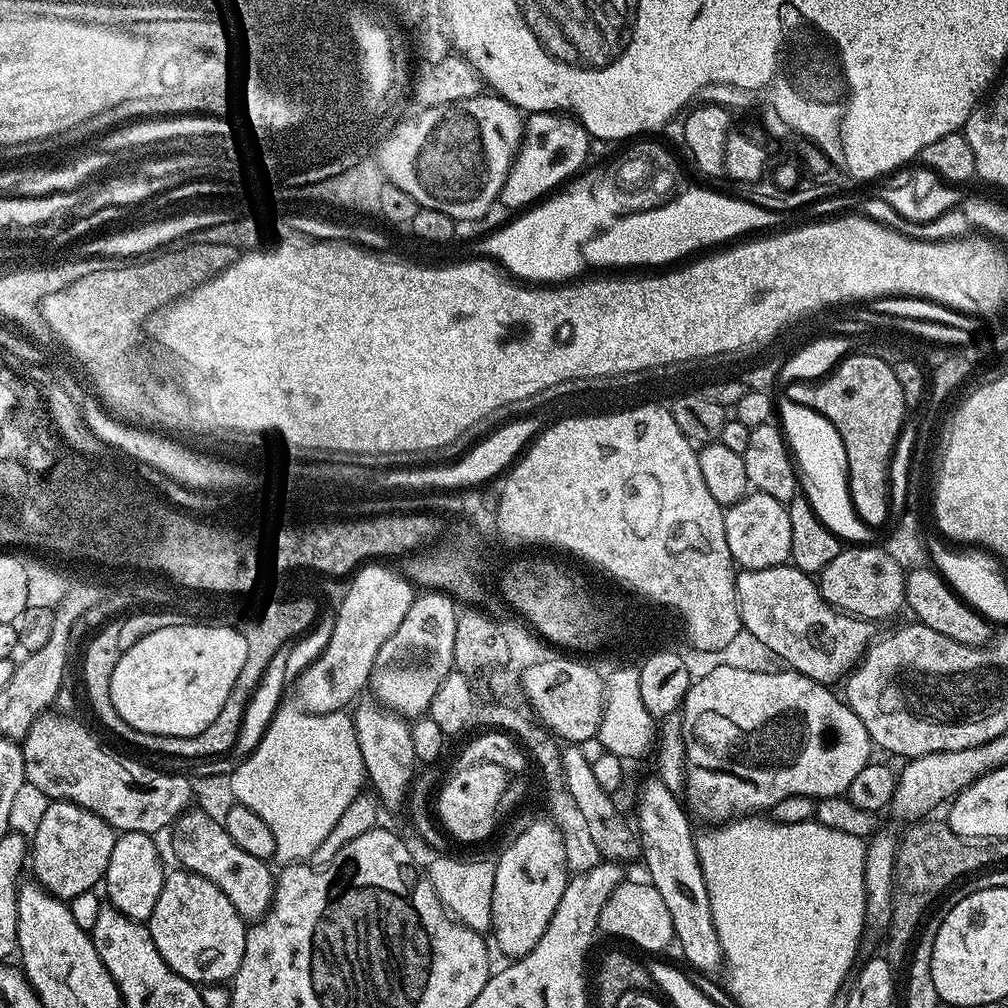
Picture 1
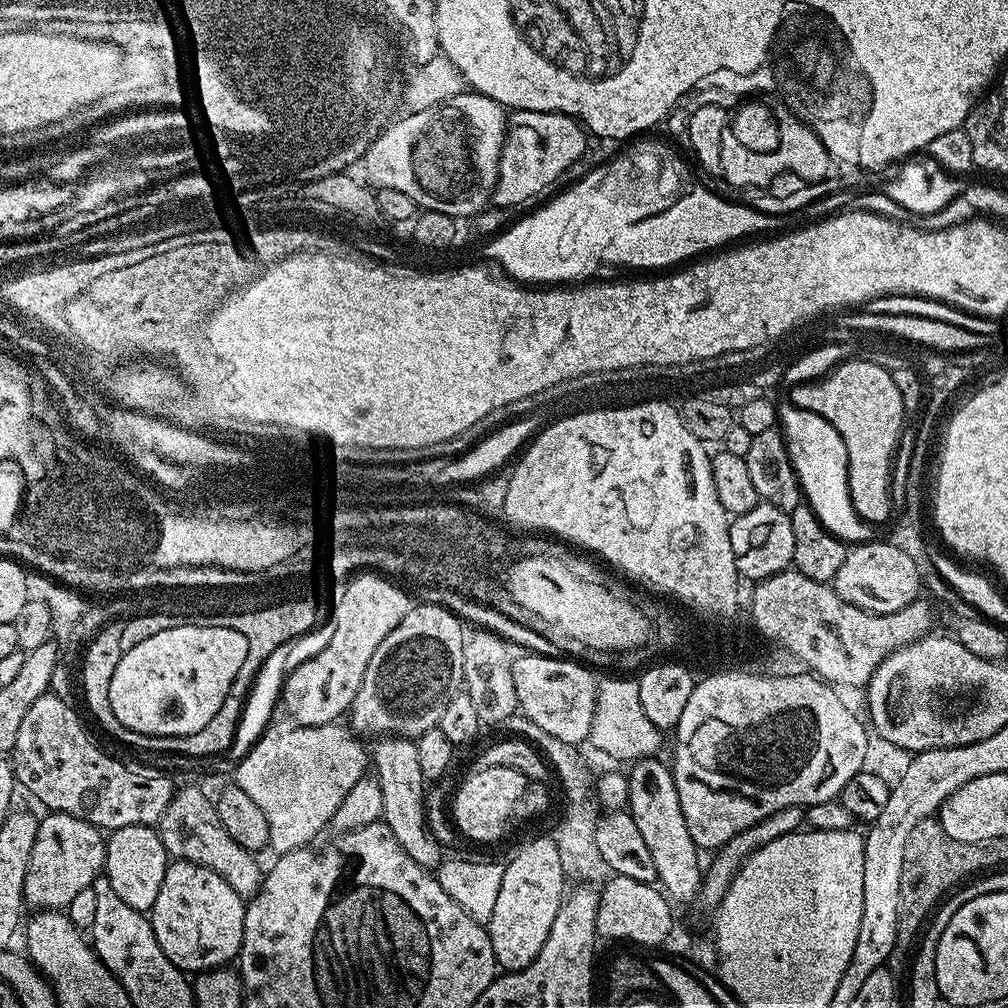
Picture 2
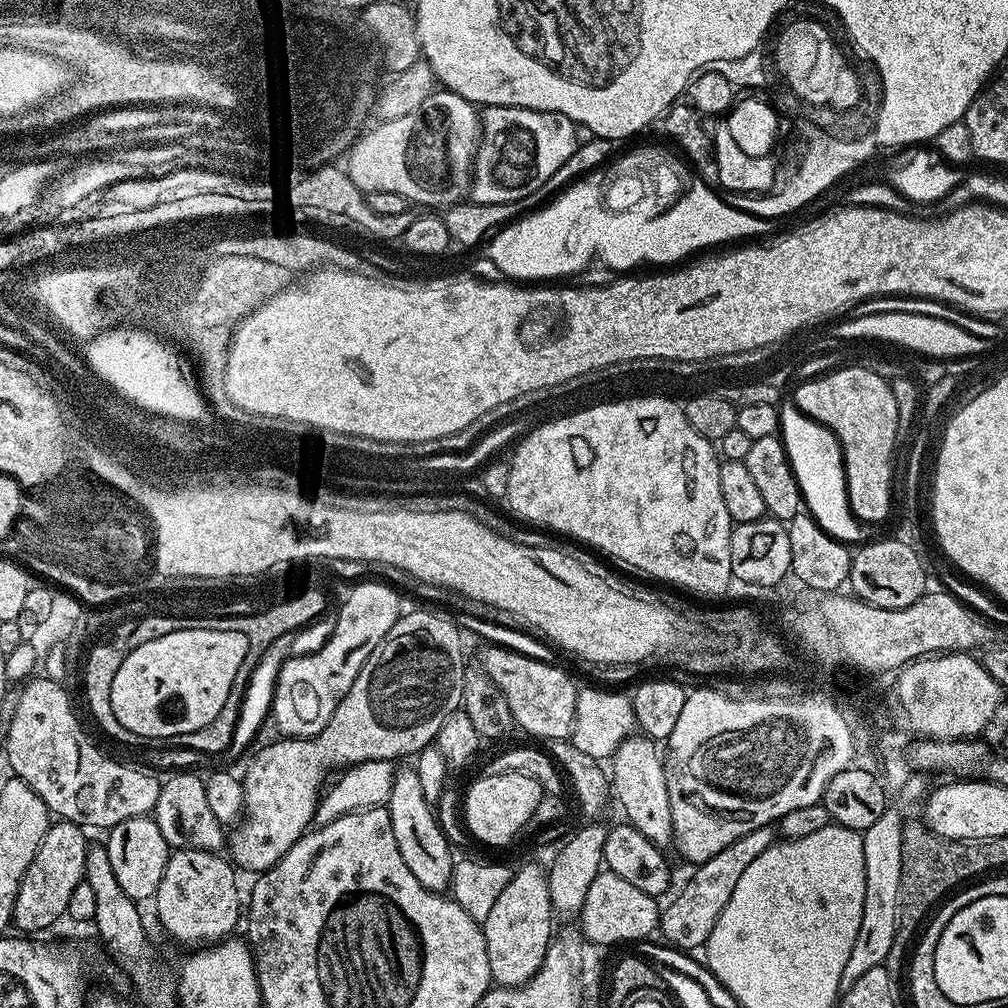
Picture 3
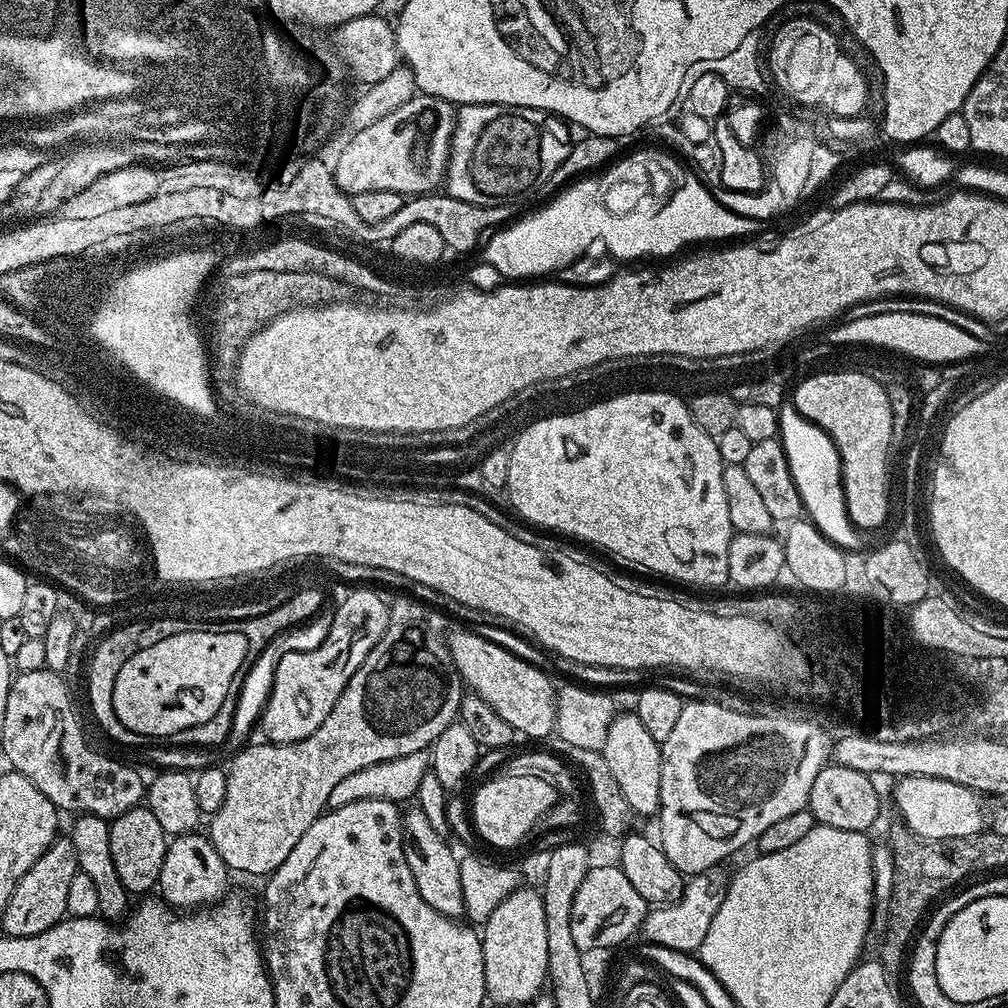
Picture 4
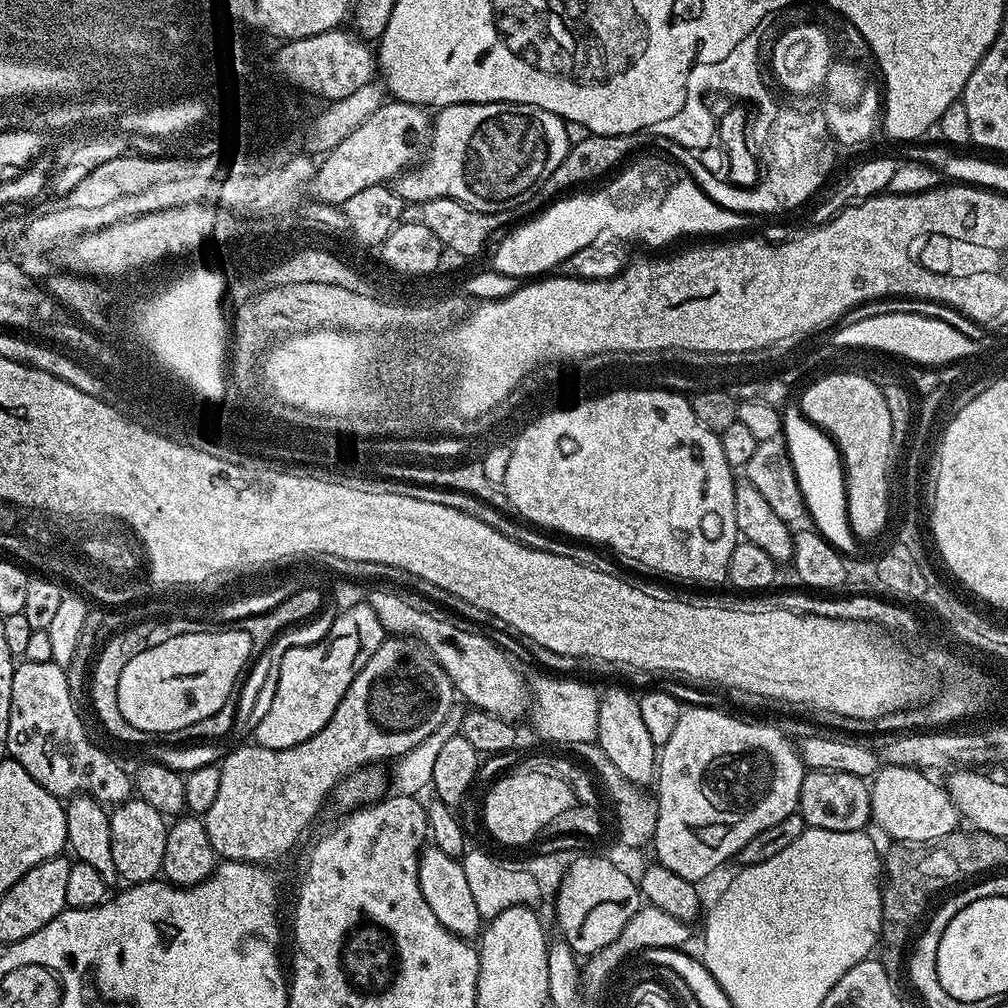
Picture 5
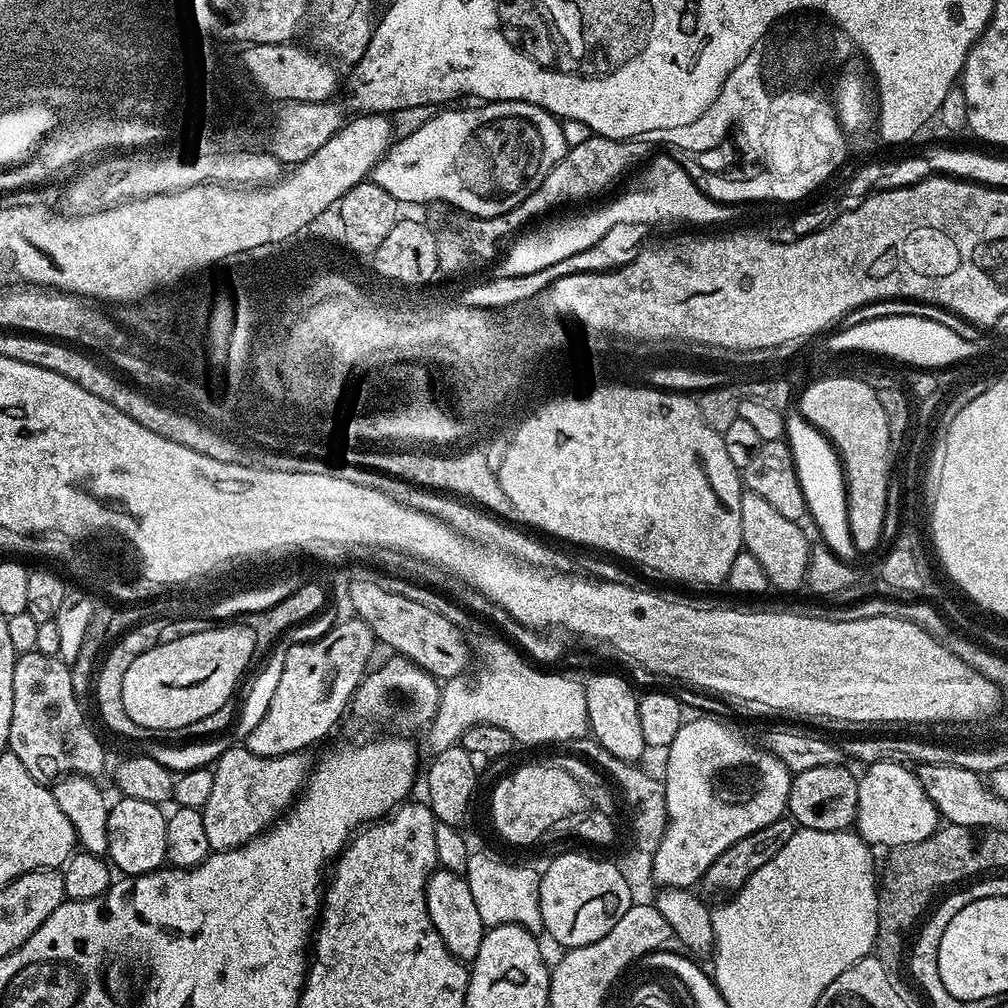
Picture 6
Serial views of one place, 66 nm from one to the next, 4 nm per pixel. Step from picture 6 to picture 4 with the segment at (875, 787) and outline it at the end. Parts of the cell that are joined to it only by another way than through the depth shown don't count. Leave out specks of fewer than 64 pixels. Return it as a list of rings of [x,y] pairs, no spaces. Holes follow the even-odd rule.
[[[902,776],[895,781],[896,808],[900,811],[903,827],[909,828],[922,838],[945,840],[962,838],[985,831],[986,812],[981,793],[958,782],[946,782],[942,778],[925,776]]]

